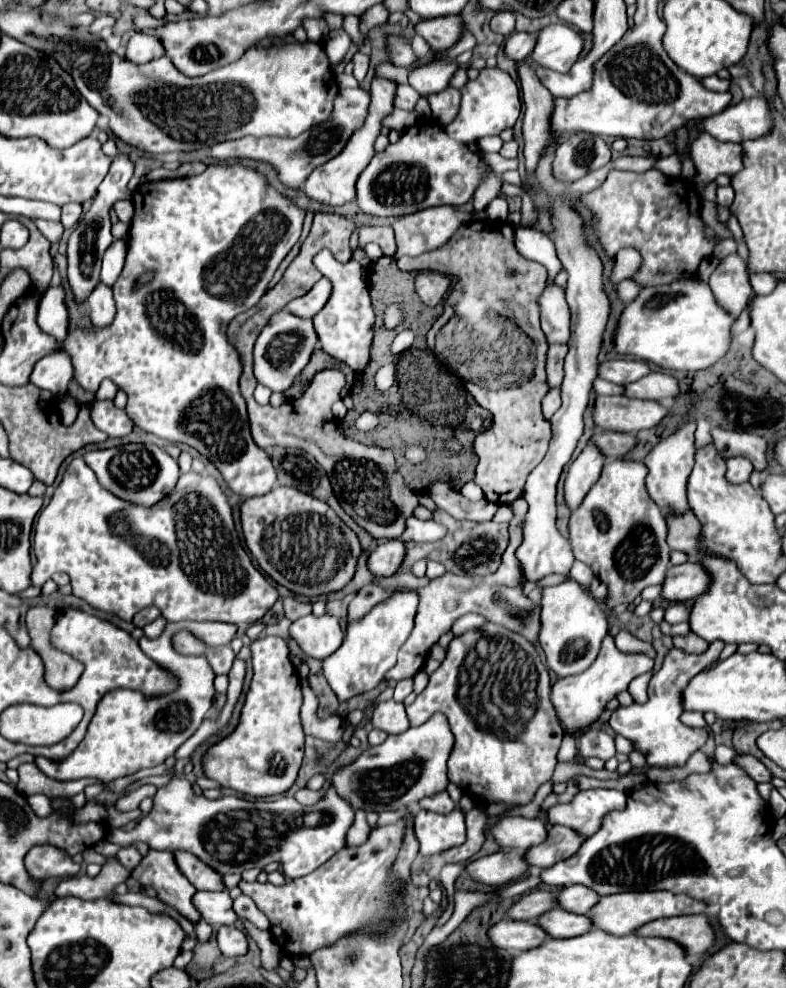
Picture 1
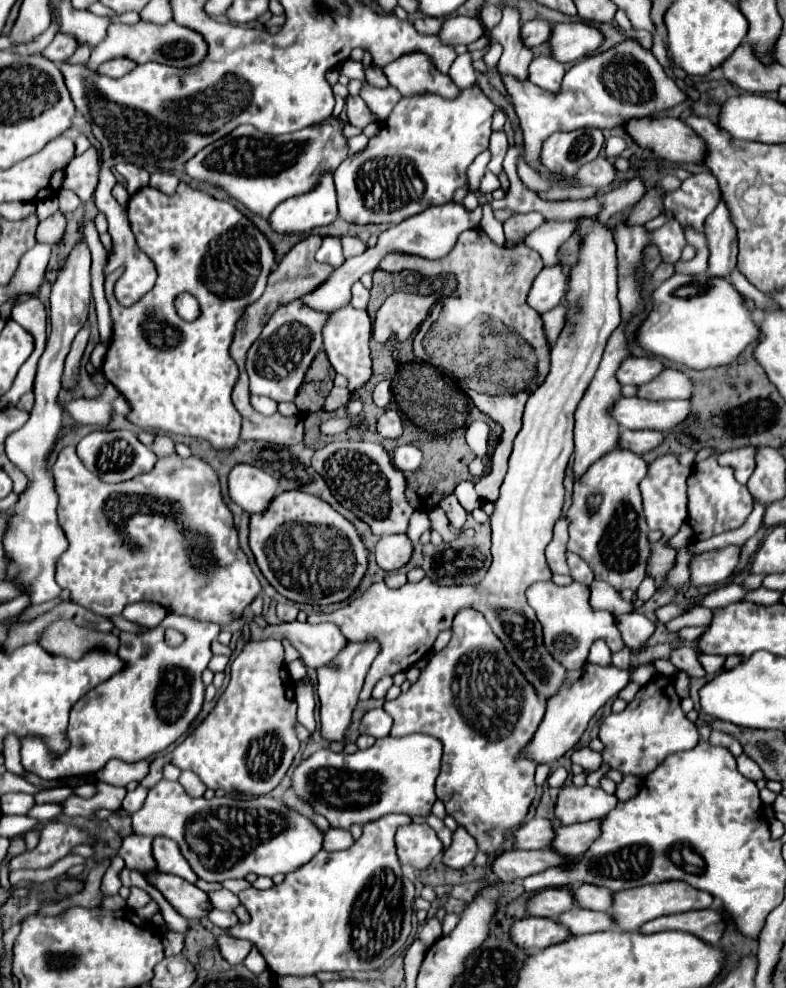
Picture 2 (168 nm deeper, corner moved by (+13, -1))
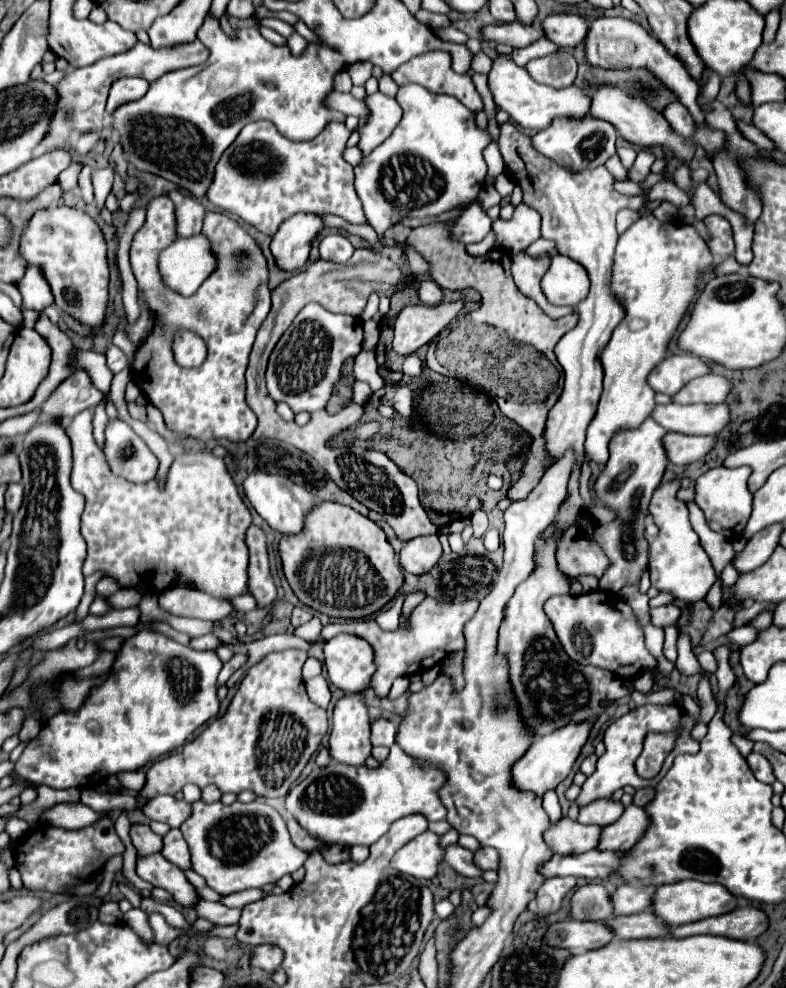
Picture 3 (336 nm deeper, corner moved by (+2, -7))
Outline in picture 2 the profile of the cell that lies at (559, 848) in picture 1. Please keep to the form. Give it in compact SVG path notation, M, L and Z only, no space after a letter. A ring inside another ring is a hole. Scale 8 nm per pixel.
M590 820L590 822L582 822L582 824L560 826L556 830L552 848L568 858L576 858L576 856L584 854L592 846L592 842L600 836L600 822L602 820Z

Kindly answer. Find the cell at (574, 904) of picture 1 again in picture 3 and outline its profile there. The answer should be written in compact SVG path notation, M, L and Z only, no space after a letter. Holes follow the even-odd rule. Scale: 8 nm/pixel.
M621 884L615 892L611 892L611 904L613 912L617 916L621 914L637 914L649 908L651 896L655 892L655 886L629 886Z

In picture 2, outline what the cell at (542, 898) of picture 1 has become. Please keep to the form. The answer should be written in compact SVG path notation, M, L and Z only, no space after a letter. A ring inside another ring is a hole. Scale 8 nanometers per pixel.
M548 888L538 892L528 902L528 914L530 916L544 916L544 918L558 918L566 910L572 910L576 906L576 900L572 898L572 888Z

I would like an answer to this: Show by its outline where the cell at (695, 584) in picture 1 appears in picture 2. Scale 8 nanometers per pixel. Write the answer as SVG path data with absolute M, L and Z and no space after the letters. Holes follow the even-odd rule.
M726 546L722 550L702 552L690 564L692 586L712 586L724 582L740 562L742 546Z

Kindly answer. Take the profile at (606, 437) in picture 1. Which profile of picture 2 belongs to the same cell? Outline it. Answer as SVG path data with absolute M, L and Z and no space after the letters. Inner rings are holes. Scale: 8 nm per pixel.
M622 430L620 432L620 446L628 448L636 454L644 454L650 452L654 448L658 448L664 442L664 432L656 432L656 430Z

